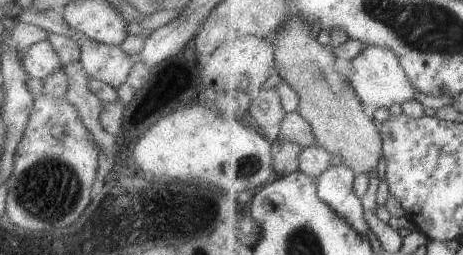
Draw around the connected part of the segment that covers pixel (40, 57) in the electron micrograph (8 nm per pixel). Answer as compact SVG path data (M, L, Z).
M49 40L34 43L21 59L24 70L31 78L47 79L63 67L59 54Z

